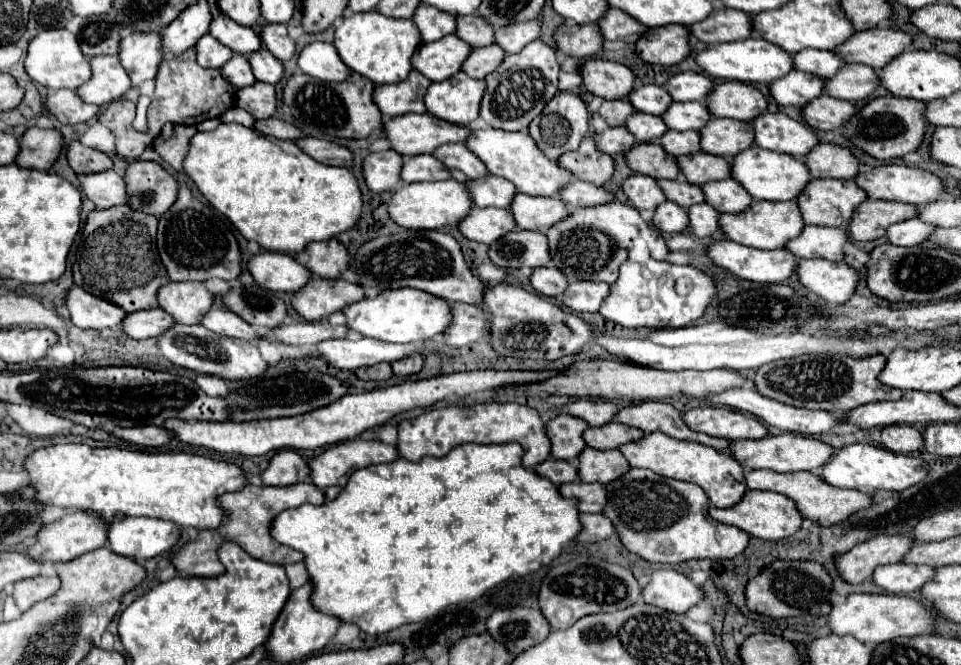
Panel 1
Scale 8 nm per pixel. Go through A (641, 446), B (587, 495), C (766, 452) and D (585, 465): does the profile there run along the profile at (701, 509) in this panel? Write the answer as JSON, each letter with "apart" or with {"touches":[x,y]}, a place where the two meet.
{"A":{"touches":[676,479]},"B":{"touches":[606,498]},"C":"apart","D":{"touches":[619,477]}}

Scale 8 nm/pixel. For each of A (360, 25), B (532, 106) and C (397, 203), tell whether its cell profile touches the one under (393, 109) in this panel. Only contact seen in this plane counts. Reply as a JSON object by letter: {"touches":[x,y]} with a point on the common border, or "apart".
{"A":{"touches":[394,82]},"B":"apart","C":"apart"}

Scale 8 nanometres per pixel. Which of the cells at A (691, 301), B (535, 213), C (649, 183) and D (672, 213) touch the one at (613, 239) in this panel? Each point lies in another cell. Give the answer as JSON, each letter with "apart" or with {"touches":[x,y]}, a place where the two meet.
{"A":{"touches":[628,257]},"B":{"touches":[558,221]},"C":{"touches":[639,211]},"D":{"touches":[655,227]}}

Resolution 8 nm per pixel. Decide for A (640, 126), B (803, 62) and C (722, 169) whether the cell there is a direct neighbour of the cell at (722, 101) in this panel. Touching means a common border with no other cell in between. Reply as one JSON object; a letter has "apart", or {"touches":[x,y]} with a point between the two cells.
{"A":"apart","B":"apart","C":"apart"}

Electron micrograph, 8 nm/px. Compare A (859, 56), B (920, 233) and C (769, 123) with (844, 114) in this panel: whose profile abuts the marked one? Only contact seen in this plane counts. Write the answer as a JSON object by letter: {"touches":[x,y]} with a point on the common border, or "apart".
{"A":"apart","B":"apart","C":{"touches":[809,126]}}

